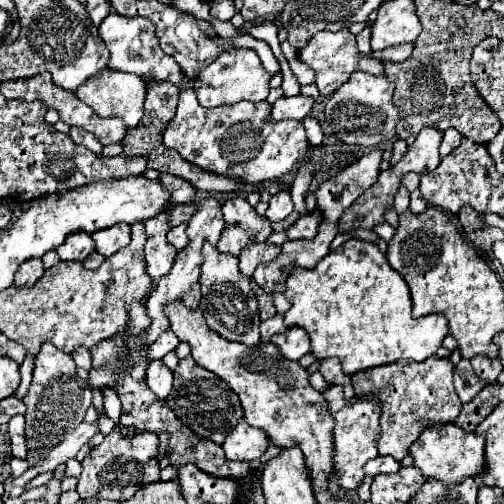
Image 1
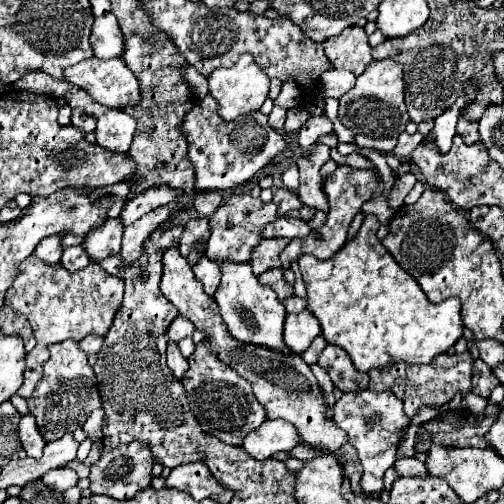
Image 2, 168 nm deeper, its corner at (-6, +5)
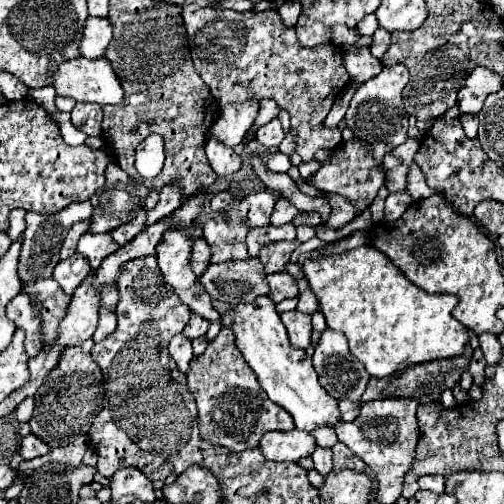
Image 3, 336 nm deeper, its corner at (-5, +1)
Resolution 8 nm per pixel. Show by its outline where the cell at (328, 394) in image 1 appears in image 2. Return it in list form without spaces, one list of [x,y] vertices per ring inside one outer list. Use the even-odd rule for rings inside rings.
[[[364,390],[360,394],[342,394],[342,398],[334,406],[334,422],[338,428],[348,432],[348,438],[358,450],[360,462],[364,466],[364,476],[360,480],[360,488],[364,494],[378,494],[384,488],[384,472],[396,462],[398,444],[406,434],[410,418],[404,414],[402,400],[392,392],[374,392]]]

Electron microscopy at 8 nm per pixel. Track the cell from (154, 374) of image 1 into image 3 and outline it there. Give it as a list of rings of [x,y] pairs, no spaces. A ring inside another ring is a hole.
[[[181,334],[173,336],[171,342],[169,342],[169,354],[171,354],[171,358],[175,360],[179,372],[187,374],[187,372],[189,372],[189,362],[191,362],[191,358],[193,358],[191,340],[187,340],[187,338],[181,336]]]

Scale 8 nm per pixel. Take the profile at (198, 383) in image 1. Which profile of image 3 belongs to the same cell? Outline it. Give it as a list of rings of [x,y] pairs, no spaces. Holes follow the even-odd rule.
[[[223,326],[219,336],[209,342],[205,354],[191,360],[187,384],[197,402],[201,436],[211,444],[241,452],[247,448],[255,448],[261,436],[269,430],[295,428],[289,412],[267,398],[257,378],[251,374],[251,368],[245,364],[243,354],[237,350],[235,336],[227,326]]]

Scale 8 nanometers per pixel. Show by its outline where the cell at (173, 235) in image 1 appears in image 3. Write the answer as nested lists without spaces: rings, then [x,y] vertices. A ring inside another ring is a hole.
[[[191,238],[191,270],[201,276],[211,258],[211,250],[203,238]]]

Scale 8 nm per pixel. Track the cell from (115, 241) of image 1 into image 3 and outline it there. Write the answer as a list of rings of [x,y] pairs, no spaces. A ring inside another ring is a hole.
[[[87,232],[81,236],[81,240],[77,244],[77,252],[89,260],[93,270],[99,268],[101,262],[115,250],[119,250],[119,246],[115,246],[115,240],[111,240],[111,232],[103,232],[103,234]]]

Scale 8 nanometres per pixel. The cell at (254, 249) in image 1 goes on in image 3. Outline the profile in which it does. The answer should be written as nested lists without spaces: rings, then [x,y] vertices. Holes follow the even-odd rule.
[[[293,240],[293,242],[271,242],[271,244],[263,246],[259,252],[259,260],[265,266],[265,272],[267,274],[283,272],[289,262],[289,256],[297,248],[297,244],[299,242]]]

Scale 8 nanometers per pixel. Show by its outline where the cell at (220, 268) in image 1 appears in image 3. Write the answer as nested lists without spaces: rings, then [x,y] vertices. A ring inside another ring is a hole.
[[[259,296],[251,304],[213,302],[213,306],[221,314],[223,326],[233,330],[235,344],[241,350],[247,364],[251,366],[251,370],[257,374],[261,388],[275,404],[279,404],[293,416],[295,426],[299,430],[313,432],[317,426],[333,426],[341,420],[337,400],[331,398],[319,384],[311,358],[305,354],[305,350],[293,348],[289,344],[287,330],[279,318],[279,312],[275,310],[275,302],[269,296]]]

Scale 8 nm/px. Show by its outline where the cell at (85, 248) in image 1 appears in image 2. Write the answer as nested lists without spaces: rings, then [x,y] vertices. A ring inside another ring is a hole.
[[[70,246],[64,250],[60,264],[64,268],[68,268],[68,272],[78,272],[82,268],[86,268],[90,264],[88,254],[82,250],[82,246]]]

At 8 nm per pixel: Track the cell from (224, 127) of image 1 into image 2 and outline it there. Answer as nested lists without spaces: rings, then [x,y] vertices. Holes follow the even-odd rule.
[[[214,98],[198,100],[192,112],[188,112],[182,130],[190,144],[188,156],[196,168],[196,192],[232,190],[248,182],[260,168],[264,168],[286,148],[284,136],[268,126],[268,116],[262,112],[252,112],[240,120],[224,122],[218,114],[218,102]]]

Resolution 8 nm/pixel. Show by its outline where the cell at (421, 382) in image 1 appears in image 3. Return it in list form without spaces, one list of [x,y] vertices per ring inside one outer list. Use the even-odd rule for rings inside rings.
[[[475,350],[475,354],[473,354],[473,358],[471,358],[471,362],[469,362],[469,366],[467,366],[467,374],[471,374],[471,378],[473,378],[473,384],[477,384],[477,386],[483,386],[483,382],[485,382],[485,358],[481,356],[481,352],[479,350]]]

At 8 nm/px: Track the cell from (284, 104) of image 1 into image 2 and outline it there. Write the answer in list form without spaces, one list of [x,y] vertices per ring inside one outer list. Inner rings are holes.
[[[274,106],[274,110],[272,110],[270,116],[268,116],[268,124],[270,124],[272,128],[276,128],[276,130],[282,130],[284,120],[286,120],[286,110],[280,108],[280,106]]]

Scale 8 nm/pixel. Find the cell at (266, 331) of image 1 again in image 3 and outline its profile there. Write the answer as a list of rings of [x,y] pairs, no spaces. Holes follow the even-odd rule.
[[[307,288],[307,290],[299,296],[297,310],[299,310],[299,312],[305,312],[305,314],[311,314],[311,312],[315,312],[317,308],[319,308],[319,302],[317,302],[317,298],[313,296],[313,292]]]

